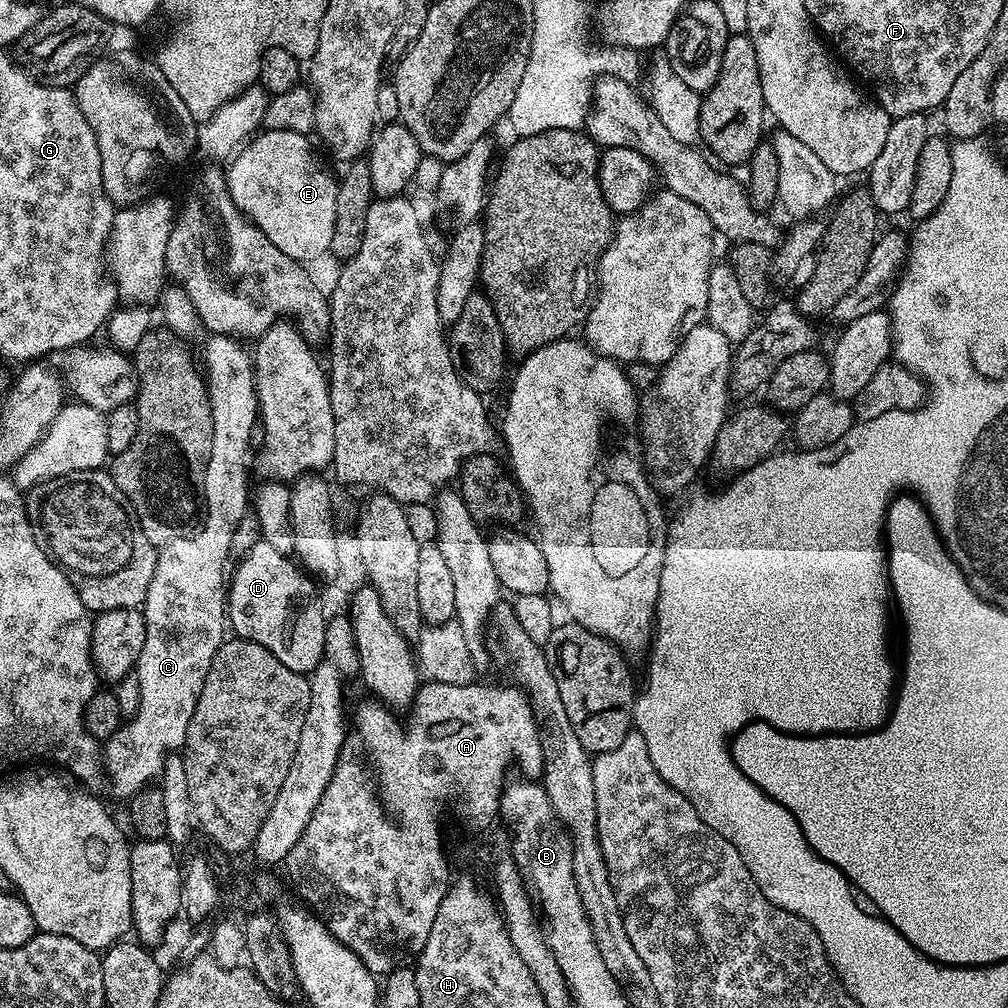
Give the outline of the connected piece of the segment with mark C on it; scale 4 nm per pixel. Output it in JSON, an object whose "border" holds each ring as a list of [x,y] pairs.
{"border":[[[213,420],[213,440],[216,441],[216,456],[210,454],[209,465],[206,466],[205,476],[205,502],[207,504],[207,513],[203,519],[203,523],[199,527],[199,531],[190,536],[180,537],[177,540],[172,540],[163,545],[159,549],[156,558],[156,569],[154,570],[154,578],[150,582],[150,590],[148,596],[144,599],[142,611],[144,613],[144,622],[146,624],[146,642],[142,646],[140,659],[136,661],[134,673],[141,688],[141,704],[138,706],[136,715],[131,717],[127,722],[121,723],[119,728],[111,737],[103,741],[102,744],[102,767],[106,773],[107,783],[112,784],[112,792],[116,796],[124,796],[131,798],[136,795],[139,790],[145,786],[151,785],[153,781],[161,775],[163,770],[164,758],[173,750],[180,750],[185,747],[188,739],[188,727],[190,726],[190,718],[196,709],[196,703],[200,697],[202,686],[206,682],[206,674],[212,665],[212,659],[216,656],[217,650],[226,639],[226,572],[224,576],[224,559],[233,551],[232,536],[236,532],[236,526],[242,516],[247,511],[247,504],[250,504],[250,490],[248,494],[248,472],[244,466],[244,459],[248,456],[248,443],[254,439],[254,432],[248,428],[248,420]]]}

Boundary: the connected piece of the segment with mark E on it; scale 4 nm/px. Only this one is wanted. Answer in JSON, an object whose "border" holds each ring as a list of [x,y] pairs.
{"border":[[[266,130],[234,157],[228,171],[231,198],[271,242],[301,262],[329,253],[335,228],[338,180],[316,156],[308,136],[293,131]]]}

